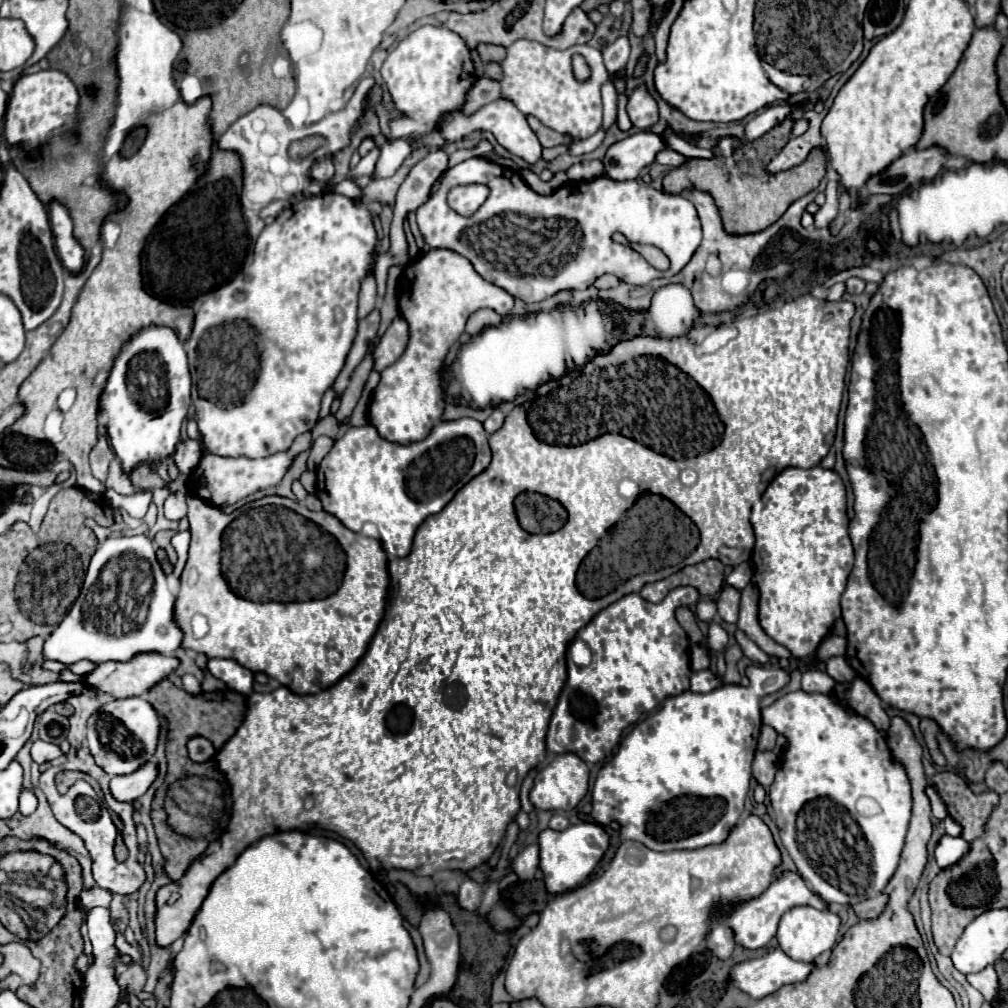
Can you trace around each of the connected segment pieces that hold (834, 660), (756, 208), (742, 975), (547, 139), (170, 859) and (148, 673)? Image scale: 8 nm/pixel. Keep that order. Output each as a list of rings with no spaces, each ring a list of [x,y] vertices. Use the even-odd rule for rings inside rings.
[[[831,657],[831,659],[825,661],[825,663],[827,663],[827,669],[829,669],[829,675],[831,675],[835,681],[839,681],[839,683],[843,683],[843,681],[853,681],[853,679],[857,677],[845,657]]]
[[[787,117],[783,123],[779,123],[769,133],[765,133],[761,139],[751,143],[751,147],[757,151],[755,165],[749,165],[747,161],[737,163],[735,157],[729,157],[729,159],[723,159],[723,157],[689,159],[665,175],[663,189],[673,195],[681,193],[687,187],[697,187],[701,191],[709,191],[715,197],[715,203],[717,203],[721,217],[723,217],[723,223],[725,223],[725,229],[729,233],[763,231],[765,227],[773,225],[795,199],[799,199],[801,195],[815,189],[819,185],[819,181],[825,177],[827,155],[825,155],[823,147],[815,147],[809,153],[809,157],[797,167],[791,167],[781,173],[767,171],[767,163],[771,161],[771,157],[785,147],[785,135],[789,141],[791,127],[793,127],[793,119]],[[723,167],[727,169],[727,175],[729,175],[727,179],[723,179]]]
[[[773,949],[771,953],[743,961],[733,967],[733,983],[753,999],[761,999],[771,995],[783,985],[801,983],[815,969],[815,963],[801,963],[787,957],[781,949]]]
[[[527,117],[527,121],[545,147],[555,147],[559,143],[573,143],[573,139],[569,139],[567,135],[557,135],[553,129],[545,129],[545,125],[533,117]]]
[[[151,809],[151,819],[155,825],[161,853],[165,857],[165,871],[173,881],[179,881],[189,869],[189,865],[205,853],[209,843],[207,839],[203,839],[201,843],[193,843],[193,839],[185,839],[183,835],[173,835],[165,819],[157,817],[157,809]]]
[[[139,653],[131,661],[125,661],[125,663],[119,663],[119,661],[101,663],[87,677],[79,677],[68,668],[63,669],[59,673],[59,681],[93,683],[93,687],[97,687],[97,693],[111,693],[115,697],[135,697],[135,695],[147,693],[153,685],[157,685],[159,681],[169,677],[169,673],[173,673],[177,667],[179,667],[179,659],[177,657],[169,657],[169,655],[161,655],[161,653]]]

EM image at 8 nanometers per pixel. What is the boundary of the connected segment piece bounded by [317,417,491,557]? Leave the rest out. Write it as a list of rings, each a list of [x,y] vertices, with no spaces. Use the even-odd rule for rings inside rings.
[[[469,417],[441,421],[427,439],[411,445],[381,439],[373,425],[349,427],[317,467],[317,497],[323,509],[351,531],[359,531],[363,523],[375,523],[383,549],[391,557],[405,557],[423,519],[439,513],[489,463],[487,433],[479,421]]]

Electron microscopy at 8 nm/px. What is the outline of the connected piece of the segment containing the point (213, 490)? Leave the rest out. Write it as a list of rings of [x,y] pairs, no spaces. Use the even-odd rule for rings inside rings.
[[[299,435],[293,445],[287,449],[287,451],[281,451],[277,455],[269,455],[269,457],[263,457],[263,459],[225,459],[225,457],[219,457],[219,455],[209,455],[205,449],[203,449],[203,455],[201,455],[201,461],[197,465],[197,469],[193,471],[191,475],[191,487],[195,489],[195,493],[205,499],[207,503],[215,505],[215,507],[229,507],[233,503],[237,503],[239,499],[247,497],[249,493],[255,493],[259,489],[267,489],[267,487],[275,487],[279,485],[279,481],[285,477],[289,465],[293,463],[293,459],[301,453],[301,451],[307,451],[311,447],[311,437],[309,435]],[[199,475],[205,475],[205,485],[201,487],[197,483],[197,477]]]

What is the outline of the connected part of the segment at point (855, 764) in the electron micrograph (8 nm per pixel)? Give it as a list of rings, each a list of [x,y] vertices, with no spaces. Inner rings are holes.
[[[863,679],[853,681],[849,691],[849,707],[845,709],[829,695],[805,693],[799,689],[783,695],[773,705],[761,711],[763,723],[771,725],[779,735],[787,737],[787,749],[779,757],[779,769],[775,781],[769,787],[769,799],[775,811],[775,825],[779,829],[781,843],[791,855],[797,873],[805,879],[809,889],[817,893],[823,901],[839,905],[861,903],[873,895],[879,895],[885,889],[885,885],[889,883],[899,865],[899,855],[903,849],[913,805],[911,783],[905,773],[905,767],[893,759],[887,739],[883,735],[889,729],[889,715],[885,713],[881,699],[867,681]],[[859,797],[869,797],[877,805],[875,837],[865,835],[863,823],[867,821],[859,817],[857,811]]]

